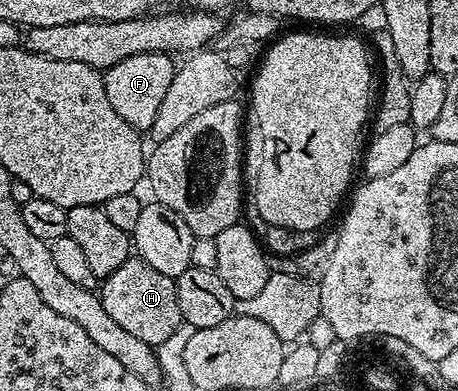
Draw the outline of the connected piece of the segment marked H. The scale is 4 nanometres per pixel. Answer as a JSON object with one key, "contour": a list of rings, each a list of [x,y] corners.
{"contour":[[[136,256],[130,257],[100,283],[99,297],[107,316],[123,325],[141,341],[150,344],[167,340],[183,321],[176,281],[163,276],[163,272],[155,272],[155,268]]]}

